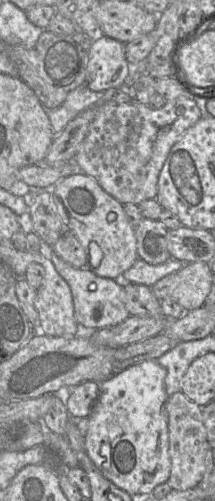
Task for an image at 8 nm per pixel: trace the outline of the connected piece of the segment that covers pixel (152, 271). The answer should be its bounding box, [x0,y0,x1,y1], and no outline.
[121,258,185,287]

